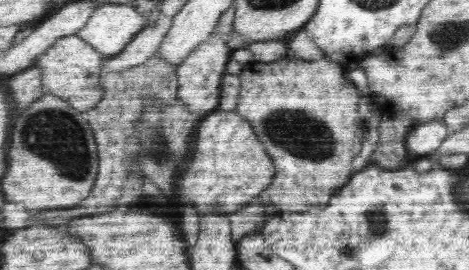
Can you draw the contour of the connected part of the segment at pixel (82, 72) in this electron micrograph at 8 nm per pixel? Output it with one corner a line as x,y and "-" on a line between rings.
70,34
58,38
47,50
37,56
33,66
43,69
43,86
47,88
47,94
55,95
69,101
75,109
88,111
103,98
105,90
100,86
100,74
106,56
95,47
79,38
77,34

